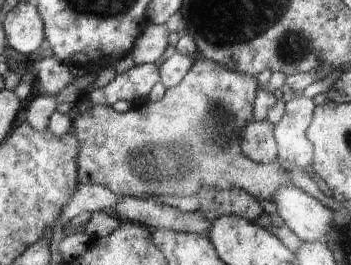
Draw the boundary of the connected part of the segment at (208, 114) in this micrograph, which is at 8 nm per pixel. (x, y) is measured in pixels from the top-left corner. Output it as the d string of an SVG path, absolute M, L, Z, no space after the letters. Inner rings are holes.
M196 56L190 72L182 82L165 90L159 101L149 101L134 105L125 113L119 113L110 105L92 105L84 112L72 113L72 130L80 143L77 158L77 181L79 184L105 186L119 197L158 199L159 197L188 198L202 189L225 191L239 188L257 199L272 199L280 187L292 187L291 173L282 168L276 160L257 163L241 151L245 125L253 118L255 96L262 85L257 77L248 73L228 70L225 66ZM204 158L210 162L198 162L194 170L194 160Z

